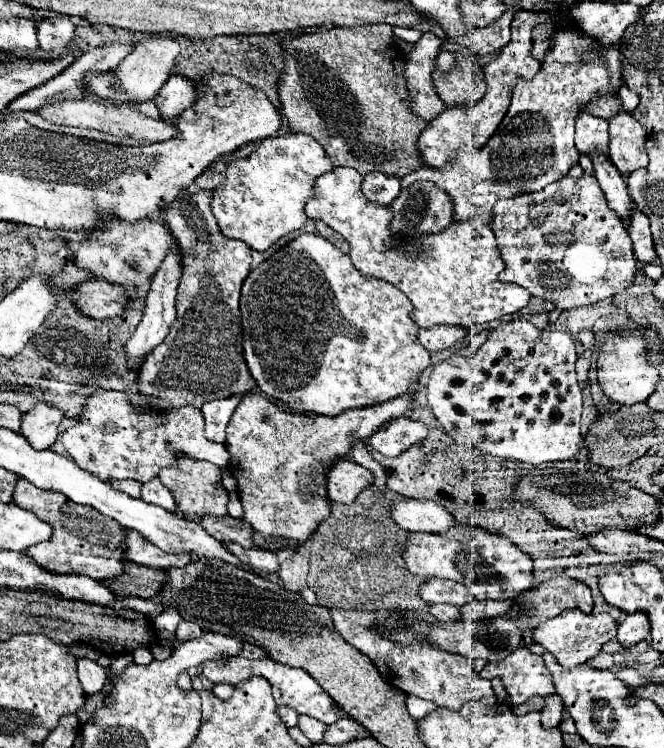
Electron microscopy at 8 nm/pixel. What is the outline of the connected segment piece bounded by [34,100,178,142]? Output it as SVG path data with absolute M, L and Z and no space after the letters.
M56 100L54 104L46 104L34 112L44 120L48 120L50 124L88 128L88 130L98 130L112 136L128 136L140 142L162 142L178 136L178 130L174 126L166 124L164 120L154 120L144 116L136 106L128 108L128 106L114 106L114 104L98 104L90 100Z

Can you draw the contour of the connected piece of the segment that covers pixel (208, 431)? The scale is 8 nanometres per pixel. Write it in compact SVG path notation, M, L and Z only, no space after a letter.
M224 398L224 400L210 400L202 406L202 416L206 420L204 434L212 442L224 443L226 438L226 426L234 410L238 408L242 398Z

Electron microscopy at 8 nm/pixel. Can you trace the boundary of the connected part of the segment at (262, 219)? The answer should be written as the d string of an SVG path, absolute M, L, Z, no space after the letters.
M290 132L285 136L262 140L248 158L234 160L228 164L224 182L214 190L210 208L218 222L220 232L230 240L242 240L256 252L266 252L280 238L288 236L294 230L300 230L308 222L304 206L310 198L314 198L316 178L332 170L334 170L334 164L324 152L324 148L320 148L320 144L306 134Z

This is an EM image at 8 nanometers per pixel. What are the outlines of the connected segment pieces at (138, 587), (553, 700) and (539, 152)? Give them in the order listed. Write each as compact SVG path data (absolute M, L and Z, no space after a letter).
M126 561L124 564L126 572L118 578L106 580L102 584L108 584L108 588L116 594L116 596L138 596L138 598L154 598L162 592L162 584L166 582L166 576L162 570L154 570L154 568L146 568L134 562Z
M548 696L546 698L546 708L542 710L542 726L546 730L556 728L562 720L562 710L564 710L562 700L558 696Z
M560 30L552 40L552 48L548 50L548 54L544 58L542 70L538 72L538 76L534 80L518 80L514 94L512 94L510 110L504 116L498 130L494 132L494 136L482 148L466 148L466 146L460 148L458 154L450 160L450 164L444 168L420 168L412 174L406 174L402 178L402 188L408 188L410 184L414 184L418 180L432 180L434 184L438 184L444 192L448 192L452 196L454 220L464 220L464 218L470 218L476 208L492 208L502 198L514 198L518 194L540 192L552 180L562 180L572 166L580 164L578 150L574 146L576 116L594 98L598 98L600 94L612 92L610 72L608 72L608 66L602 60L602 56L600 54L594 56L594 60L590 64L582 62L582 56L586 52L594 52L594 48L598 48L598 46L586 34L580 34L574 30Z

